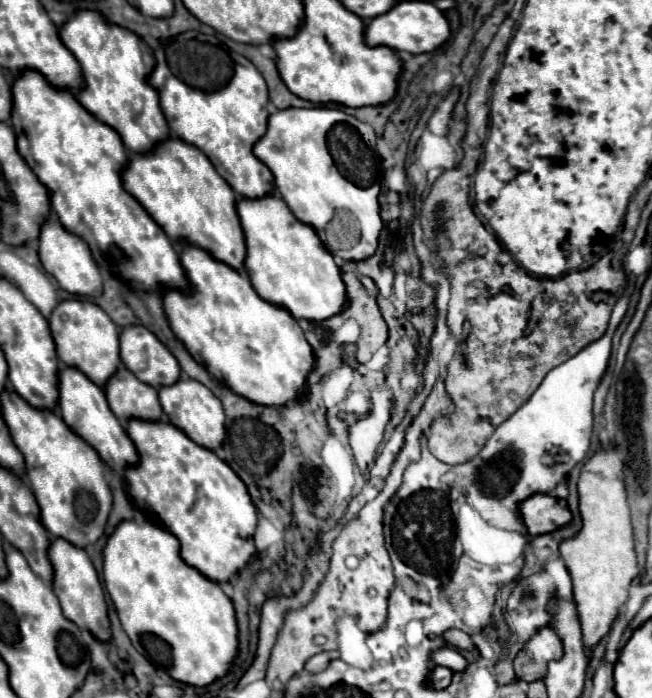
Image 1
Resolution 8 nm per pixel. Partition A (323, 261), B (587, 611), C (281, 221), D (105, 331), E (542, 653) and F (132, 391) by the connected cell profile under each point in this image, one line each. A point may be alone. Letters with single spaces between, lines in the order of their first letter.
A C
B
D
E
F

